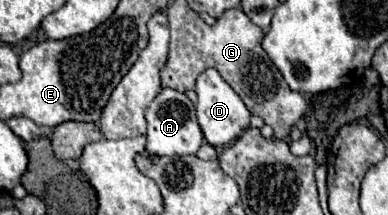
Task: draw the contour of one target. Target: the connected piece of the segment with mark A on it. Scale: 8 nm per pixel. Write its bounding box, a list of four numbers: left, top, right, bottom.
[146,88,204,156]

